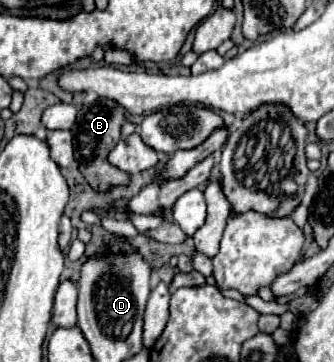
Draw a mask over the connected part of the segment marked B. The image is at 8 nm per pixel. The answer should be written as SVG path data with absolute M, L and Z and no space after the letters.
M99 97L97 101L89 101L79 107L77 111L77 123L71 129L75 139L75 159L79 163L79 171L83 179L91 185L97 193L109 193L111 187L127 187L131 183L129 175L113 167L105 155L115 147L115 143L121 139L121 125L125 121L125 109L111 99Z

